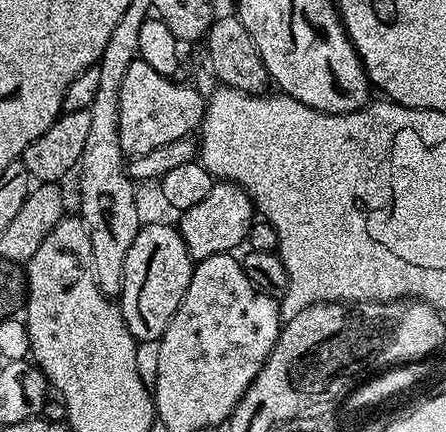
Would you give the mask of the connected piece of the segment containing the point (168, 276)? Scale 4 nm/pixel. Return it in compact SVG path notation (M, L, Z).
M154 221L151 225L150 222L143 224L139 229L136 239L132 239L132 247L128 247L128 259L124 259L124 283L120 298L122 318L135 341L154 343L161 339L172 315L176 315L176 307L180 307L180 299L184 299L184 291L188 291L188 283L194 274L194 266L195 262L184 243L182 234L173 224L161 225L160 222Z

